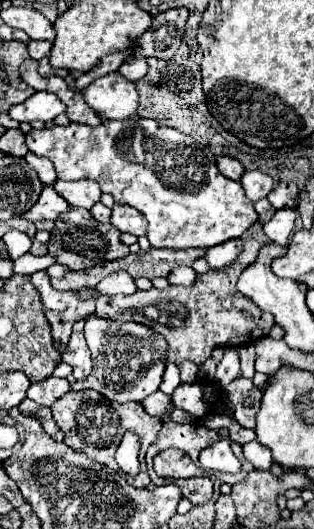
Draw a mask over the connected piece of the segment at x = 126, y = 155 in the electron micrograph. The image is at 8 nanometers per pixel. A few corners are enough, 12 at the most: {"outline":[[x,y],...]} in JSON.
{"outline":[[155,119],[31,129],[57,179],[139,209],[157,249],[209,249],[257,211]]}

